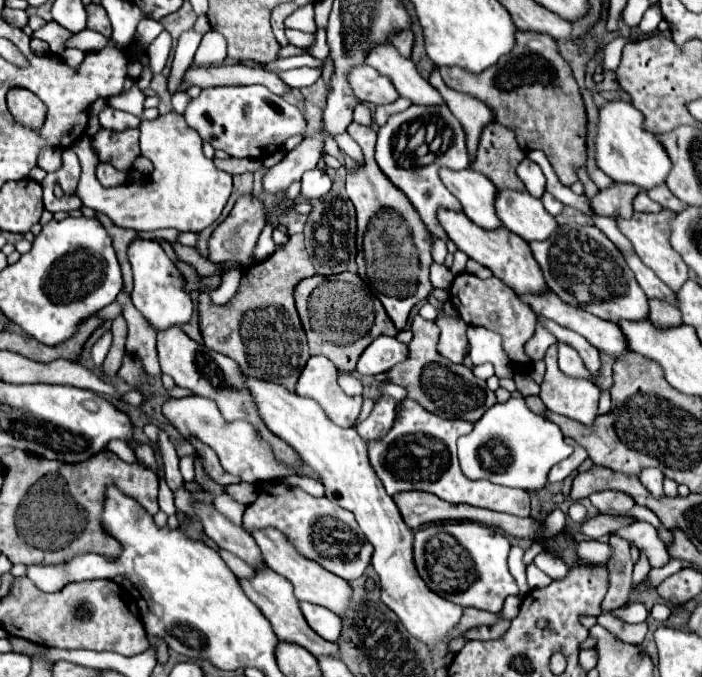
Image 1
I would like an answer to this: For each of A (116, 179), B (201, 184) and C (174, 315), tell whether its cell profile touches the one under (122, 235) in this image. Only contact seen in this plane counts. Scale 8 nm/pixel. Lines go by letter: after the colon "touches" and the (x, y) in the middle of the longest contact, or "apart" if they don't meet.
A: apart
B: touches (114, 223)
C: touches (130, 264)

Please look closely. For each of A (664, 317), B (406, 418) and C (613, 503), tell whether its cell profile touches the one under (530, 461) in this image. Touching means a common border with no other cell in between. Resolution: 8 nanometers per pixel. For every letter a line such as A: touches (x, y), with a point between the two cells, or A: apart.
A: apart
B: touches (482, 478)
C: apart

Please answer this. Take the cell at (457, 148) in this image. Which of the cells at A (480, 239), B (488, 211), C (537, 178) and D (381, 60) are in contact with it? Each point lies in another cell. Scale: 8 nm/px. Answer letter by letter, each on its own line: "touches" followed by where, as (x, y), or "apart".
A: touches (439, 221)
B: touches (447, 187)
C: apart
D: touches (428, 105)

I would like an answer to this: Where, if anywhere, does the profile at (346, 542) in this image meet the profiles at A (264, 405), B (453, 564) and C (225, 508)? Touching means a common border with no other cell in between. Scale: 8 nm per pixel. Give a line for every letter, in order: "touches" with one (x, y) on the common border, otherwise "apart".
A: touches (356, 521)
B: apart
C: touches (242, 515)

